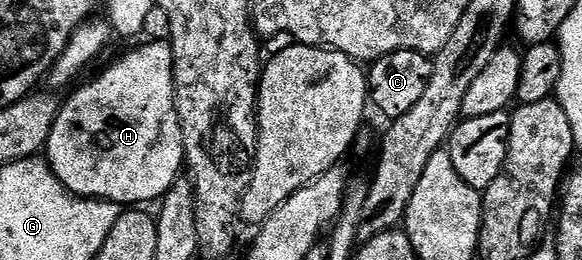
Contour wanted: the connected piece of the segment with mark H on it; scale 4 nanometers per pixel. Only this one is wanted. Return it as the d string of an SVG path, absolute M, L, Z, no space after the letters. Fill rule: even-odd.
M156 40L126 53L97 80L82 85L68 101L65 99L48 135L46 159L57 180L73 196L110 200L121 206L144 206L147 200L156 202L164 197L185 167L184 139L172 87L171 43Z

